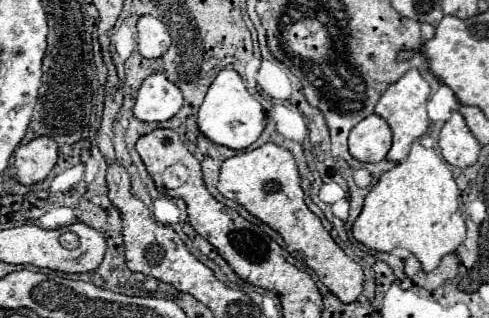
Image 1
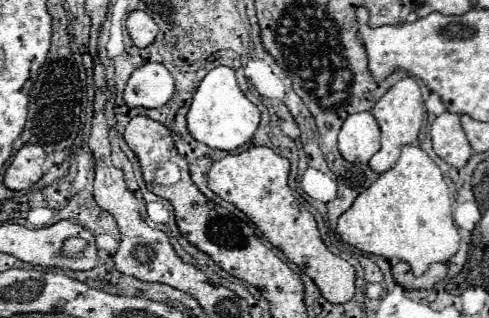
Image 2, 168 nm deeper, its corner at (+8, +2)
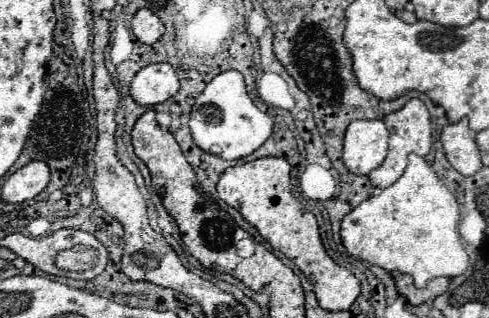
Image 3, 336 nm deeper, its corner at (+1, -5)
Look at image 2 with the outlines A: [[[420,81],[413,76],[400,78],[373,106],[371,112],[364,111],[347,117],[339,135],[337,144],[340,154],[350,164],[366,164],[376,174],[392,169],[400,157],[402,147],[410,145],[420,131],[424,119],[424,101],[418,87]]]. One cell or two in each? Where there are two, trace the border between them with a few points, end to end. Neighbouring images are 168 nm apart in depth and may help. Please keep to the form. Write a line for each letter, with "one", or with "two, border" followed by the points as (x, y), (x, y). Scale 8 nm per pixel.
A: two, border (371, 111), (380, 130), (380, 147), (367, 161), (367, 164)

